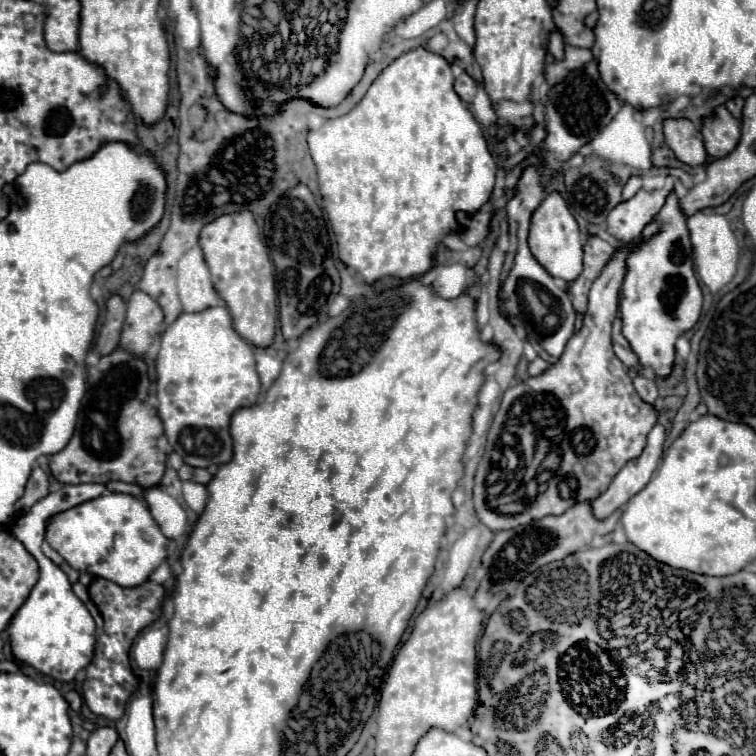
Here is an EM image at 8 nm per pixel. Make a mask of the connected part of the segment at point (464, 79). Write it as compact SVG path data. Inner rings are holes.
M461 74L457 80L455 80L455 92L461 96L463 102L471 104L473 98L475 98L475 92L477 92L477 84L475 80L469 76L469 74Z

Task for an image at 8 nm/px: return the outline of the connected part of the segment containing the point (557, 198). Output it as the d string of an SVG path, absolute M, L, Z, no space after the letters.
M551 192L545 200L537 206L531 216L529 228L529 248L537 262L551 274L561 280L575 280L583 270L583 240L579 234L577 220L573 218L571 210L567 208L563 196L559 192Z

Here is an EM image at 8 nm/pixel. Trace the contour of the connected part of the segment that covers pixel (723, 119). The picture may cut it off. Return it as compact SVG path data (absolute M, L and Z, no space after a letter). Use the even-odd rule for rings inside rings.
M717 106L713 116L701 120L705 150L711 158L727 156L741 138L741 122L729 114L725 106Z

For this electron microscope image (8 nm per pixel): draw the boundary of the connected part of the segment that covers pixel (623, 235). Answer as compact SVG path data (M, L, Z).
M673 180L667 182L665 188L661 190L639 190L633 198L619 202L611 214L607 214L607 232L617 236L623 242L633 242L635 238L641 236L641 230L645 224L653 220L653 216L661 210L665 204L667 194L673 190Z

